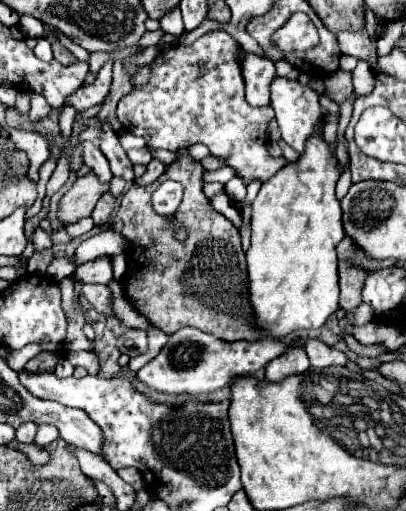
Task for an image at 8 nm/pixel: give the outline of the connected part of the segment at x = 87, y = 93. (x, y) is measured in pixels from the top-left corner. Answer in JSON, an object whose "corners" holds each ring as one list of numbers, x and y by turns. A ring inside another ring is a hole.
{"corners":[[109,60,101,70,99,76,93,84,83,84,79,90,75,90,69,98,65,98,65,104,73,106,75,110,85,110,89,106,95,106,101,102,101,98,107,96,109,86,111,86,111,76,113,76,113,62]]}

